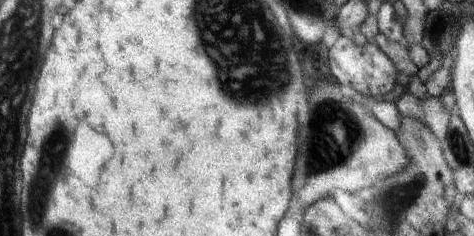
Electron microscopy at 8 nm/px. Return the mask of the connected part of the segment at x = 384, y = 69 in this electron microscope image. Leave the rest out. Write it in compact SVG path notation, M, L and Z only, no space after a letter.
M341 35L335 45L329 50L329 67L335 82L341 87L349 86L359 93L382 98L395 88L397 70L391 60L377 48L378 44L367 40L363 46L357 46L353 38Z

